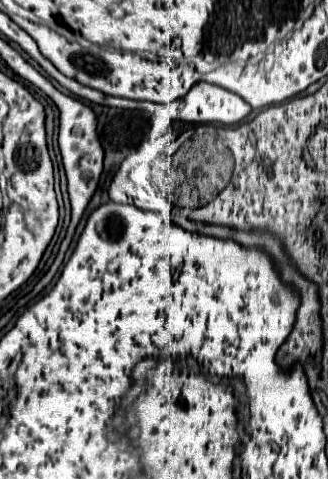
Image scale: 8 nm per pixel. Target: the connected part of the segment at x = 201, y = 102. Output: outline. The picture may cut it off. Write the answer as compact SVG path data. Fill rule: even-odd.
M197 83L179 99L177 115L189 123L237 123L251 113L251 107L235 93L213 83Z

